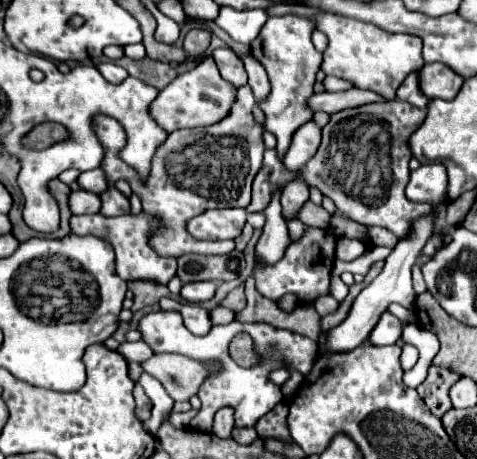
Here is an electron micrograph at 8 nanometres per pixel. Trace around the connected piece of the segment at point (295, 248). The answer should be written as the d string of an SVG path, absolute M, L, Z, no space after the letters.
M308 228L306 234L290 244L286 250L284 258L270 268L256 268L254 278L256 278L256 288L260 294L264 294L270 300L280 300L286 292L292 292L300 298L300 302L312 302L316 296L328 292L330 284L330 266L334 260L334 248L336 248L336 238L332 236L330 230L320 230L320 228Z

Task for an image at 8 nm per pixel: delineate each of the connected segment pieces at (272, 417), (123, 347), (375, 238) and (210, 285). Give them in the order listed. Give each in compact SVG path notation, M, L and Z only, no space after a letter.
M278 404L270 414L266 414L256 424L258 434L260 436L274 436L274 438L290 440L290 434L288 434L288 428L286 428L286 414L288 414L288 406L286 404Z
M140 340L140 342L126 341L124 344L120 344L118 352L120 352L128 362L146 362L148 358L154 356L152 348L150 348L144 340Z
M372 226L368 228L368 234L370 234L370 240L374 246L388 246L388 248L394 248L398 244L398 236L392 234L390 230L386 228L380 228L380 226Z
M196 282L196 284L184 284L180 296L186 302L198 304L198 302L210 300L214 296L214 292L216 292L216 284L214 282Z

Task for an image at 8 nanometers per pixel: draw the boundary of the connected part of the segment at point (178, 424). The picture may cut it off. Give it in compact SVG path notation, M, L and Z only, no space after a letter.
M191 409L188 412L176 413L171 412L169 415L170 422L176 428L185 428L188 427L190 420L198 413L198 410Z

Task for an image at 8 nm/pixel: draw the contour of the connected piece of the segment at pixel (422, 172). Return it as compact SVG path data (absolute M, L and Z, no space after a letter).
M440 162L432 164L422 164L418 170L410 174L410 182L406 186L406 196L408 200L414 202L428 202L428 204L438 204L446 196L446 168Z

